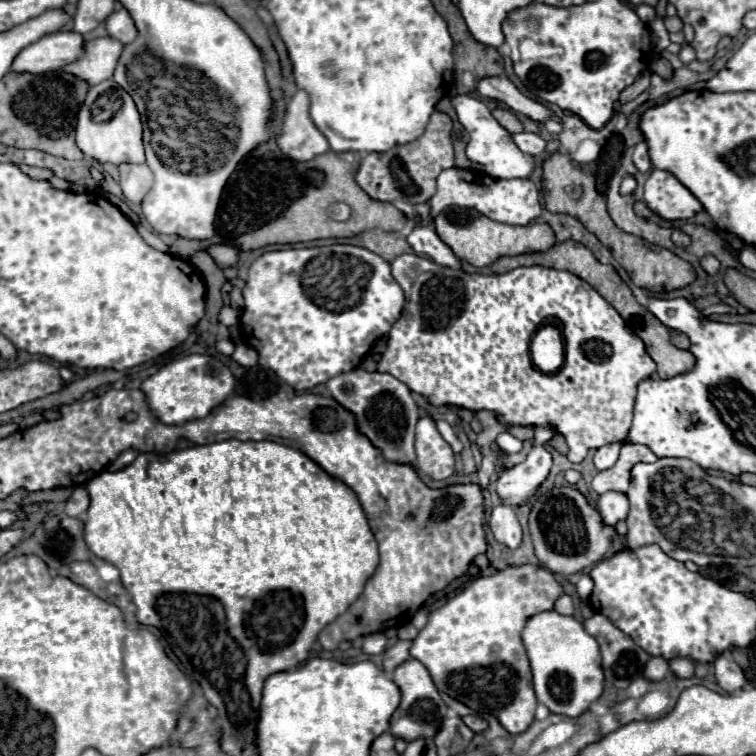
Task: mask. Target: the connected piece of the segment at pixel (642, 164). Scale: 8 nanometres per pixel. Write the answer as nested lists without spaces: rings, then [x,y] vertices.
[[[640,141],[636,147],[634,147],[634,165],[638,167],[638,171],[642,173],[648,173],[652,169],[652,163],[650,163],[650,155],[644,151],[644,143],[646,141]]]

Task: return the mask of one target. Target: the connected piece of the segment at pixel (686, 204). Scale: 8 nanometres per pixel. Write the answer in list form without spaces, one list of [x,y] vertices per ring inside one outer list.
[[[654,169],[644,183],[646,205],[666,221],[690,219],[702,211],[702,203],[668,171]]]

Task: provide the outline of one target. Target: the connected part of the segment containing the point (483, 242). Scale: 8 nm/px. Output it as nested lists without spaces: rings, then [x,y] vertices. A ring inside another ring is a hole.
[[[450,207],[442,211],[434,219],[434,229],[438,237],[466,263],[474,267],[488,267],[498,257],[504,255],[522,255],[522,253],[536,253],[536,251],[548,251],[556,245],[556,235],[550,225],[544,223],[532,223],[532,225],[506,225],[488,219],[486,215],[478,213],[476,209],[462,209],[462,207]]]

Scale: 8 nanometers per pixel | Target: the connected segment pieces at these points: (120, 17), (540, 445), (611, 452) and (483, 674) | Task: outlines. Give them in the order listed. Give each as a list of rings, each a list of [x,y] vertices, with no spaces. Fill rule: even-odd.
[[[126,9],[114,11],[106,21],[106,29],[108,29],[108,35],[112,39],[118,39],[124,45],[132,43],[138,37],[138,29],[136,29],[136,25]]]
[[[534,427],[534,445],[524,463],[506,469],[506,473],[498,479],[498,495],[506,505],[520,505],[528,497],[532,497],[538,485],[548,477],[552,467],[552,453],[548,451],[548,441],[554,437],[554,429]]]
[[[612,443],[612,445],[596,449],[596,453],[594,453],[594,465],[596,465],[596,469],[598,471],[610,469],[616,463],[616,459],[618,459],[618,451],[620,451],[618,443]]]
[[[538,565],[506,567],[490,577],[476,577],[449,598],[446,605],[430,613],[426,627],[420,629],[420,633],[412,641],[410,655],[424,663],[438,691],[448,693],[450,697],[462,701],[480,715],[498,717],[498,721],[508,729],[508,733],[522,733],[534,721],[534,709],[538,701],[534,695],[532,671],[520,633],[530,615],[552,609],[554,601],[562,593],[564,591],[554,579],[554,575]]]

